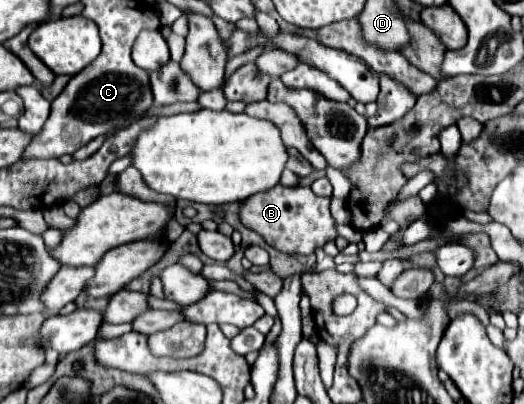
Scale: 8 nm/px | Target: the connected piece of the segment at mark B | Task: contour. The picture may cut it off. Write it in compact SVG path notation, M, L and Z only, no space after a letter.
M276 185L270 191L256 193L242 201L240 221L244 227L262 235L270 247L288 255L312 255L316 249L338 237L336 223L330 215L330 199L314 195L310 187L288 189Z

